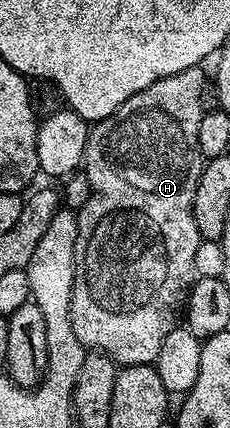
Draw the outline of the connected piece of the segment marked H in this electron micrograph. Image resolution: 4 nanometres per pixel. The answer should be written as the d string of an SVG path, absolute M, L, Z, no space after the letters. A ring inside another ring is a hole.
M193 66L184 72L176 72L176 76L164 76L164 80L156 80L156 84L148 84L136 96L132 96L112 116L93 123L86 145L86 161L84 173L90 181L90 199L82 210L77 211L78 239L74 253L74 287L72 288L72 332L76 332L76 340L86 347L87 351L106 354L119 367L149 366L157 363L160 344L164 344L164 336L172 332L179 325L184 314L187 298L190 297L190 287L195 281L194 261L198 258L198 242L200 235L194 219L194 193L196 184L202 175L204 159L200 152L198 133L200 120L204 113L200 104L200 96L208 85L208 74L202 66Z

